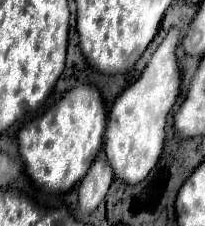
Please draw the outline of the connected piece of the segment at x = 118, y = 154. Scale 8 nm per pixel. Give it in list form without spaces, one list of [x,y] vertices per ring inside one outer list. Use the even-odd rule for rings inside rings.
[[[169,30],[139,80],[121,92],[109,112],[105,130],[105,156],[115,170],[115,178],[123,180],[125,184],[139,184],[145,180],[161,156],[167,114],[171,112],[181,86],[181,70],[175,58],[175,46],[179,40],[181,34],[177,30]]]

